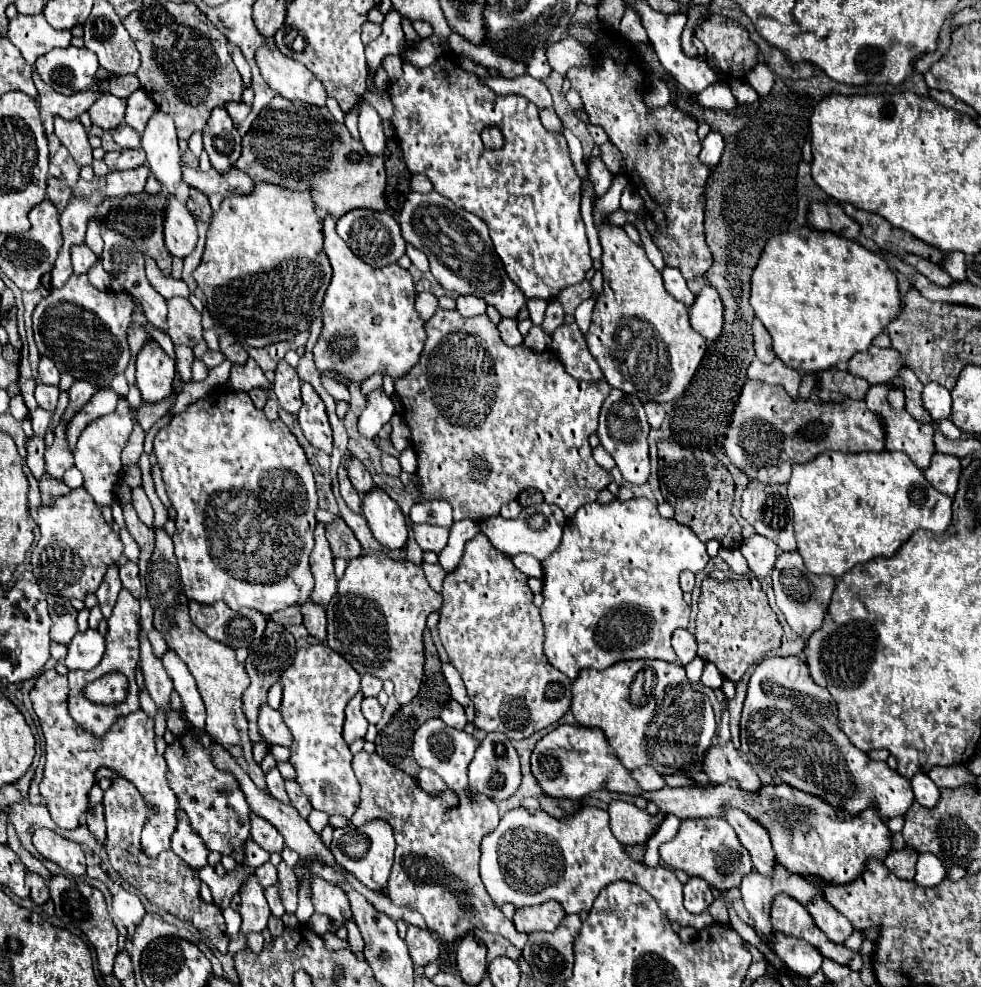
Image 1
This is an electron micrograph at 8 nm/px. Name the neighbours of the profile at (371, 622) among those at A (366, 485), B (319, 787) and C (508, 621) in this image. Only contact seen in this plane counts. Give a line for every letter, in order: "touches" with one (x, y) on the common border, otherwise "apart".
A: apart
B: touches (342, 658)
C: touches (442, 601)

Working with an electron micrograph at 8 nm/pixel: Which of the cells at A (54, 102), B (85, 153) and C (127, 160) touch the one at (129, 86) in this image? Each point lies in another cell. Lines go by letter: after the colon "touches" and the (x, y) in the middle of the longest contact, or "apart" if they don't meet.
A: touches (99, 87)
B: apart
C: apart

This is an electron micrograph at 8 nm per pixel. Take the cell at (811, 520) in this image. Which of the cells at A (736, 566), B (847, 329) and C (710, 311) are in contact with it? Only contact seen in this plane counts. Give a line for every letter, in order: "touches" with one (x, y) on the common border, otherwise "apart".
A: apart
B: apart
C: apart

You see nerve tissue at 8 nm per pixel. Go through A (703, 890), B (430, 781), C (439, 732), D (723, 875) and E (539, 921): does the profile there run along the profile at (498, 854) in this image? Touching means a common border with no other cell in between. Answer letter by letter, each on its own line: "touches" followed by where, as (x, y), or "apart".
A: touches (685, 907)
B: apart
C: apart
D: touches (667, 866)
E: touches (544, 903)

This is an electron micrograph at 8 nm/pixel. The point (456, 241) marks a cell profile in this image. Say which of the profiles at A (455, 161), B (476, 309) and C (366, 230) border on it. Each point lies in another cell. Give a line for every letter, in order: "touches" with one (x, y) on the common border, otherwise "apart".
A: touches (489, 237)
B: touches (473, 295)
C: touches (401, 230)

